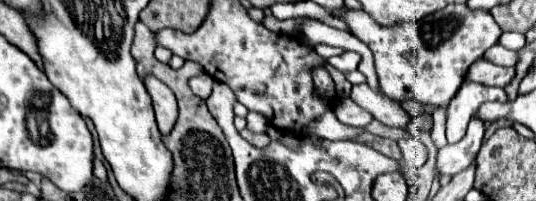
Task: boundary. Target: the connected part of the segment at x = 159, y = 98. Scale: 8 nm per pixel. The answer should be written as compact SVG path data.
M153 74L145 76L145 88L147 88L147 92L149 92L151 100L153 100L159 132L161 134L171 132L171 128L175 126L175 120L177 120L175 94L161 80L157 80Z

